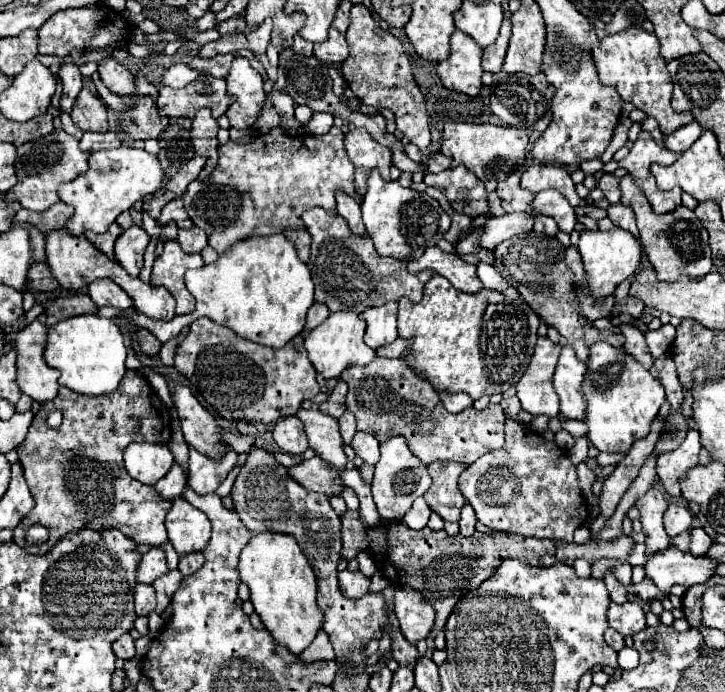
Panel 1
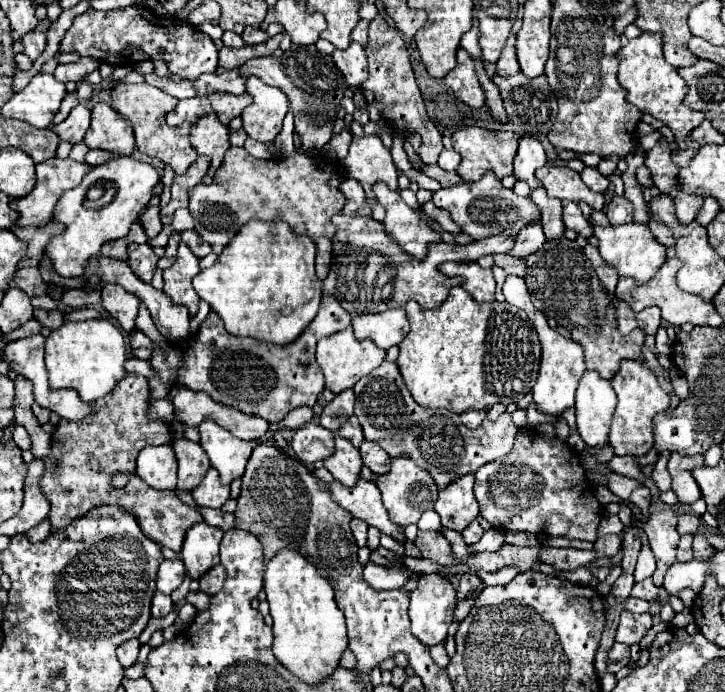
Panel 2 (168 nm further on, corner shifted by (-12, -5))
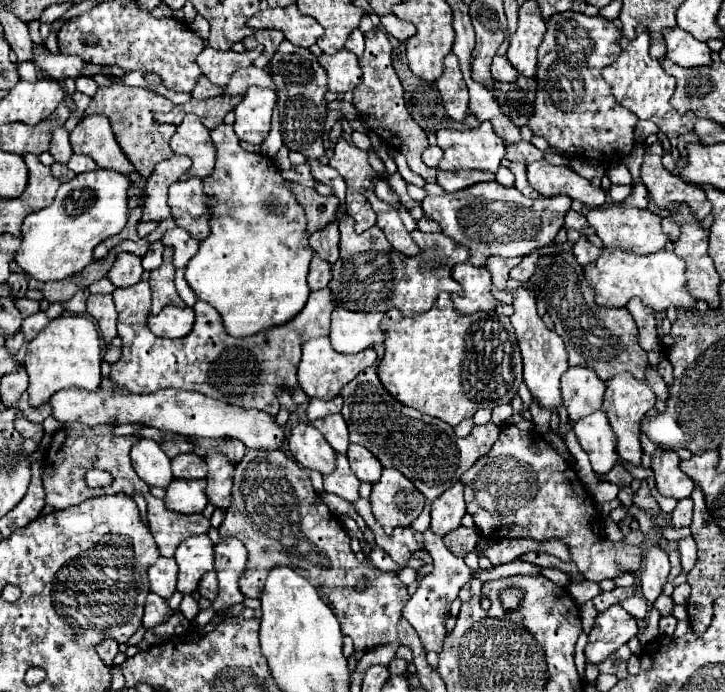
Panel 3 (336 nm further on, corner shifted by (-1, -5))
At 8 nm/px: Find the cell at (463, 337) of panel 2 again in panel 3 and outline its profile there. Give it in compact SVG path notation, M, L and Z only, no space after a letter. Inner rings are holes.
M441 294L437 298L437 302L433 304L433 308L425 314L417 314L417 316L411 316L411 318L401 318L401 312L399 310L389 310L385 314L385 318L381 320L381 330L385 330L385 356L379 360L377 364L377 376L381 380L381 384L385 386L385 390L401 404L405 406L411 406L415 410L419 410L421 414L427 414L427 416L433 416L433 418L439 418L451 426L457 426L461 420L465 418L473 418L473 414L481 408L489 408L493 410L495 406L499 404L507 404L511 402L511 398L517 394L517 388L519 384L523 382L523 364L521 364L521 352L517 350L517 338L513 338L513 326L509 322L507 316L499 316L497 312L489 312L489 314L471 314L471 316L459 316L455 310L453 310L453 304L451 304L451 298L449 294Z

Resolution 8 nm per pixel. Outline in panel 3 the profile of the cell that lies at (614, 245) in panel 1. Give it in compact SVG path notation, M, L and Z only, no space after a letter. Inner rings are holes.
M611 204L603 208L591 208L587 212L587 222L595 228L605 248L619 248L635 254L651 254L665 248L667 244L667 234L661 228L661 216L653 214L651 210L641 210L625 204Z

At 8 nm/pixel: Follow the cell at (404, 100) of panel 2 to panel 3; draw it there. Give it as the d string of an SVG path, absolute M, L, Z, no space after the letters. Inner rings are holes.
M375 28L375 30L365 34L365 54L359 58L363 80L353 90L353 104L355 104L361 120L367 124L367 128L373 130L377 136L381 136L381 140L389 148L399 150L407 158L407 166L415 174L419 174L425 182L435 182L437 180L437 168L429 168L421 162L421 152L429 144L427 134L407 112L401 82L399 82L399 78L397 78L397 74L391 66L391 50L393 50L391 42L381 28Z

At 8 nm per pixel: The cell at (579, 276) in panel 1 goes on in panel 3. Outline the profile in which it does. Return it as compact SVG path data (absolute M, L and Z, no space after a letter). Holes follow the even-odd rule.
M581 236L577 242L575 242L575 246L573 246L573 256L575 256L575 260L579 262L579 264L589 264L589 262L593 262L597 256L599 256L599 248L597 246L593 246L589 240L587 240L587 236Z

